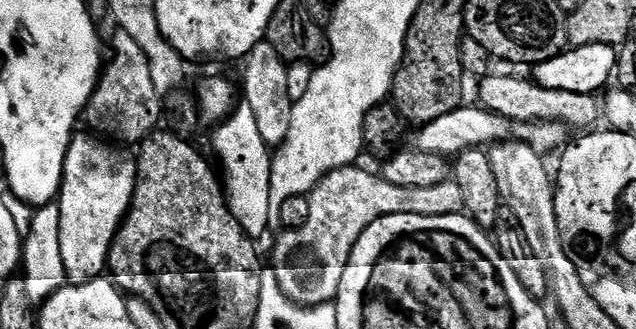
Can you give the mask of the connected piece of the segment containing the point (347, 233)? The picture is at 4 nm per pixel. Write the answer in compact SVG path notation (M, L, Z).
M347 165L344 169L336 169L327 173L312 190L308 197L310 203L310 219L297 229L284 229L272 249L272 265L270 272L276 276L278 287L297 305L311 307L327 305L335 302L338 287L342 287L342 275L346 275L346 263L350 263L350 255L354 251L354 243L374 223L390 215L454 215L464 213L462 191L458 191L455 180L449 179L434 187L394 187L394 183L385 181L383 176L367 173L356 165Z

